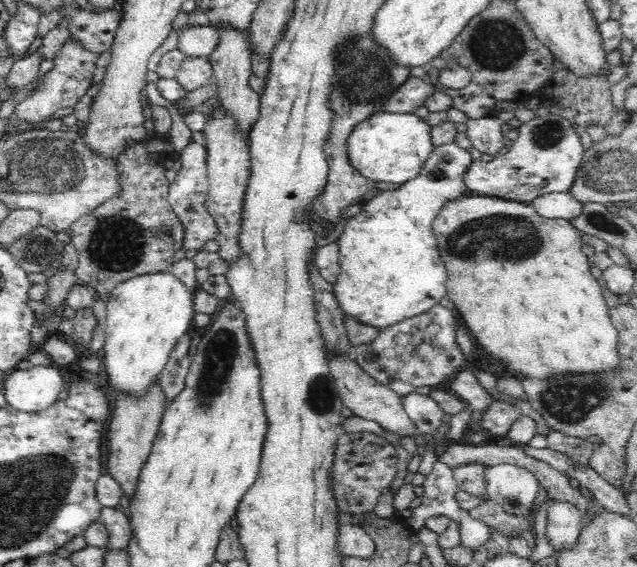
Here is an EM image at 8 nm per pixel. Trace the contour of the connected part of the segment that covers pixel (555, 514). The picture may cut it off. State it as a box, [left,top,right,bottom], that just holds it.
[545,500,582,550]

